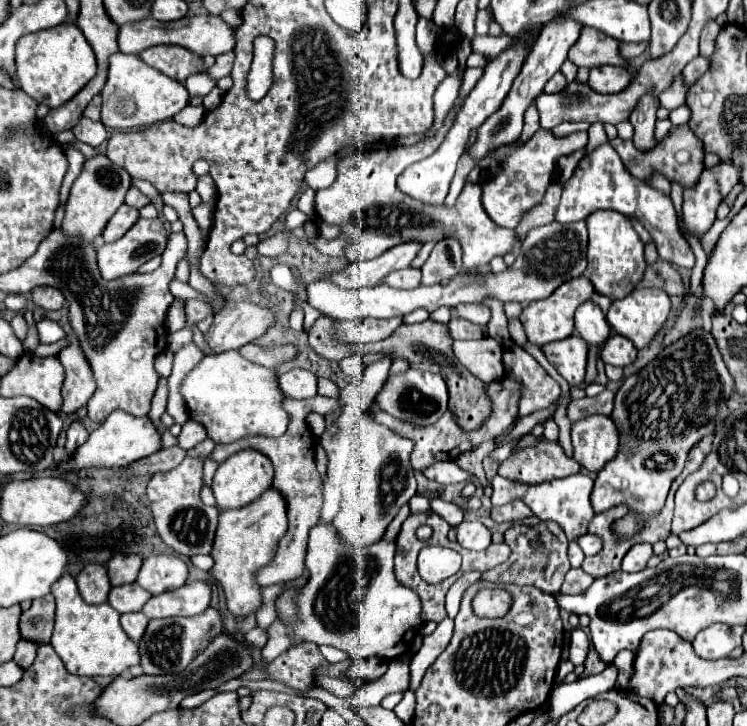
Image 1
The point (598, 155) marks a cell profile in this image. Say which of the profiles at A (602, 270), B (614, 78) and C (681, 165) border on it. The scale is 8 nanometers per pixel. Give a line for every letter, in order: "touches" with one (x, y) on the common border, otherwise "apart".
A: touches (607, 209)
B: apart
C: touches (624, 164)

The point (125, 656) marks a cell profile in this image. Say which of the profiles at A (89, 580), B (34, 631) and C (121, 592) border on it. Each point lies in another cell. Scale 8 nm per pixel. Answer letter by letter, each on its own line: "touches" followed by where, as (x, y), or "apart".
A: touches (82, 598)
B: touches (54, 617)
C: touches (113, 607)

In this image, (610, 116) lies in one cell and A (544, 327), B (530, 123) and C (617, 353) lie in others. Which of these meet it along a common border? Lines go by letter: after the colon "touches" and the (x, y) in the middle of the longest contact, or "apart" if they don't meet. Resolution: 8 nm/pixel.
A: apart
B: touches (538, 113)
C: apart

